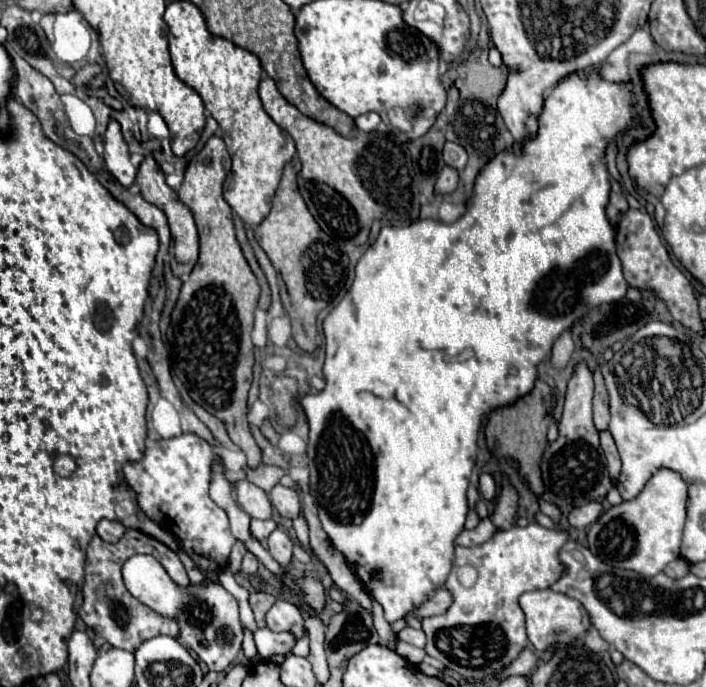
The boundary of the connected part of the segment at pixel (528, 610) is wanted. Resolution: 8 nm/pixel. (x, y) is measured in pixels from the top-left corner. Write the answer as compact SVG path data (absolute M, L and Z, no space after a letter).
M550 588L524 592L520 596L520 608L526 616L528 640L536 650L546 650L546 648L554 648L554 646L568 646L580 634L584 634L588 624L590 624L588 614L578 600L568 598L564 594L558 594L558 592L552 592Z

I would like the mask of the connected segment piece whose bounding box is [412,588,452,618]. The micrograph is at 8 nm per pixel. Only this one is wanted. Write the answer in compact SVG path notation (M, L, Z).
M438 588L438 590L434 592L434 596L428 598L426 602L422 602L420 606L416 606L412 614L414 614L416 618L426 618L426 616L442 614L442 612L446 612L446 608L450 606L450 602L452 602L450 592L448 592L446 588Z

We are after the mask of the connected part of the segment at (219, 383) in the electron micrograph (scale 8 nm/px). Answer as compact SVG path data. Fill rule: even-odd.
M212 136L206 146L190 160L186 168L184 182L178 190L178 198L192 210L196 226L198 226L198 236L200 236L200 258L198 264L194 266L190 278L182 284L178 302L172 310L172 322L166 330L166 340L170 348L170 362L174 374L182 380L186 386L190 398L200 404L206 412L216 416L218 420L224 422L226 432L230 434L232 442L242 448L242 452L248 456L248 466L256 468L262 460L260 448L254 442L250 434L250 426L246 420L246 400L248 400L248 390L252 384L252 366L254 366L254 346L250 342L250 332L254 326L254 310L256 302L260 296L260 286L238 246L238 240L234 236L234 224L232 224L232 210L228 202L222 196L222 184L228 174L224 166L224 156L228 156L224 140L218 136Z

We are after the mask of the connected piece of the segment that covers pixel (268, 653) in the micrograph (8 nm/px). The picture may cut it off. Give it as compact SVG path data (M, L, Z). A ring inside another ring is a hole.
M268 628L254 632L254 642L262 660L270 660L274 654L286 654L294 646L294 636L286 632L272 632Z

